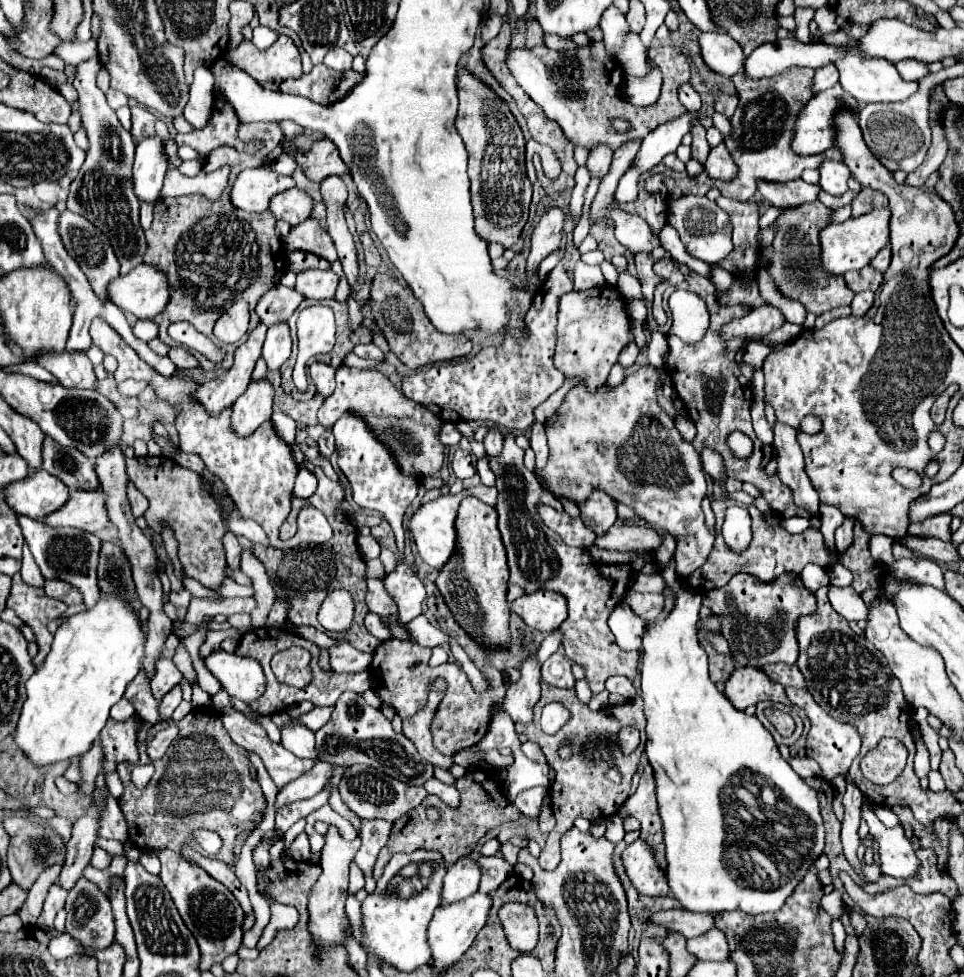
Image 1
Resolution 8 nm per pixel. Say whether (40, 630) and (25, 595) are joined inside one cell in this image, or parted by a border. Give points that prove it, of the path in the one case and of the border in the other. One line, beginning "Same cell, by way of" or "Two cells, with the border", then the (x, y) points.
Same cell, by way of (30, 613)

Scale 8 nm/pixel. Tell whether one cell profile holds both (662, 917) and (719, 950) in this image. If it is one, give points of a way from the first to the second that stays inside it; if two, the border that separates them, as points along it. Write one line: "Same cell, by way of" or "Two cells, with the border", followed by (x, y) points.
Two cells, with the border (687, 939), (702, 936), (702, 934), (706, 934), (706, 932), (709, 932), (710, 930), (713, 930), (716, 927)

